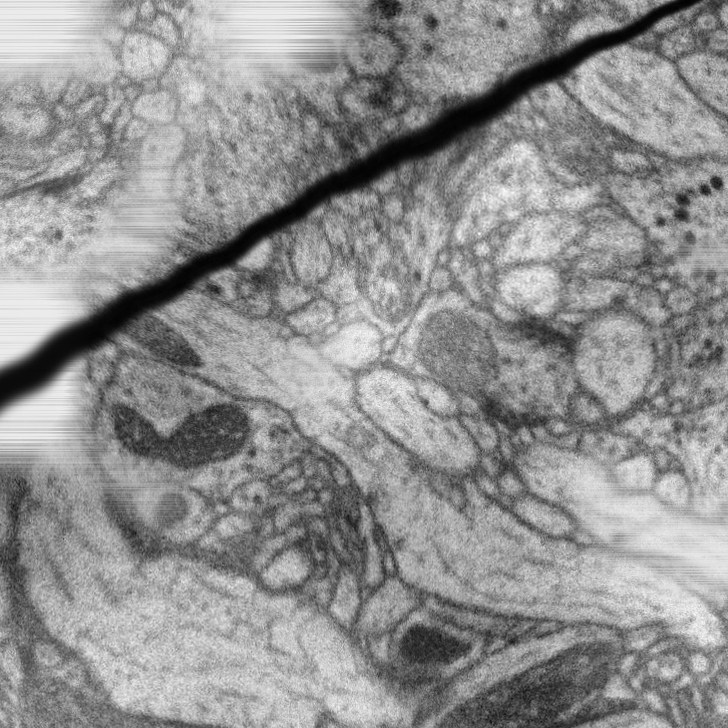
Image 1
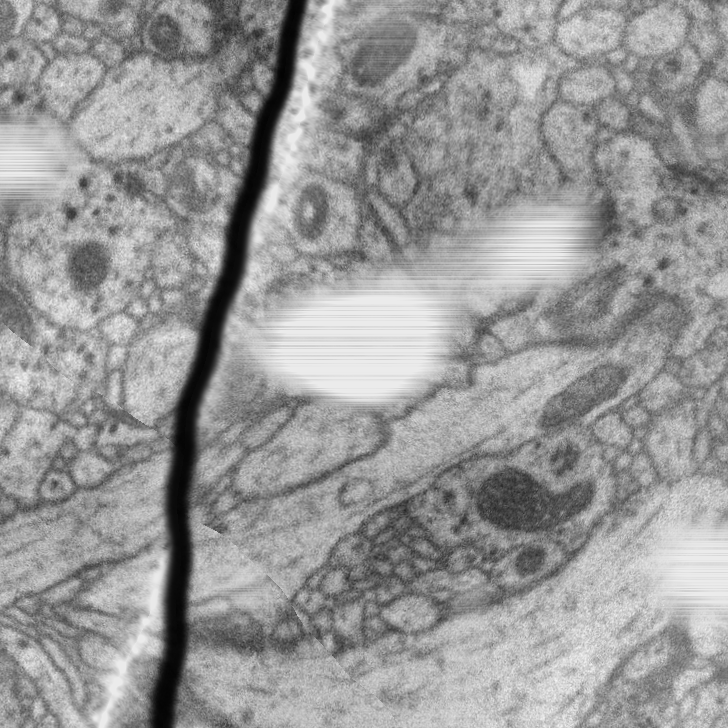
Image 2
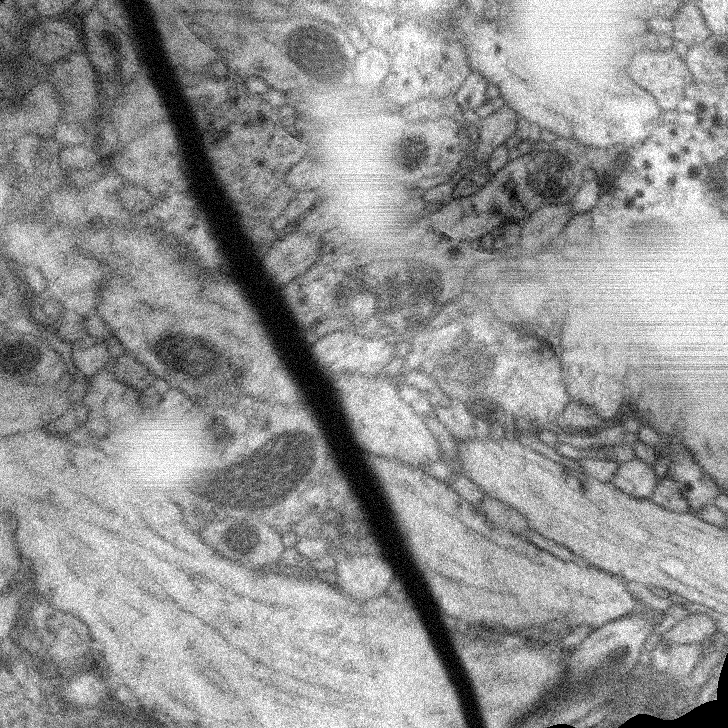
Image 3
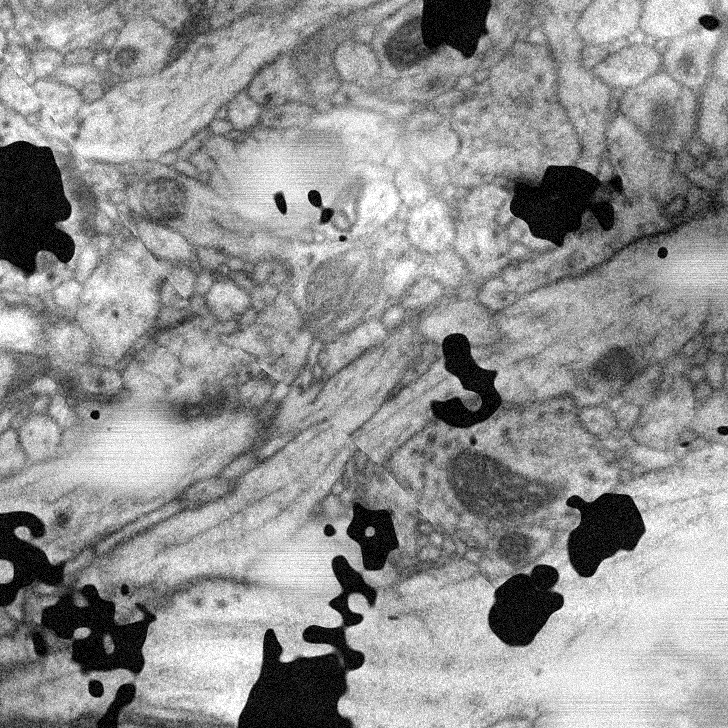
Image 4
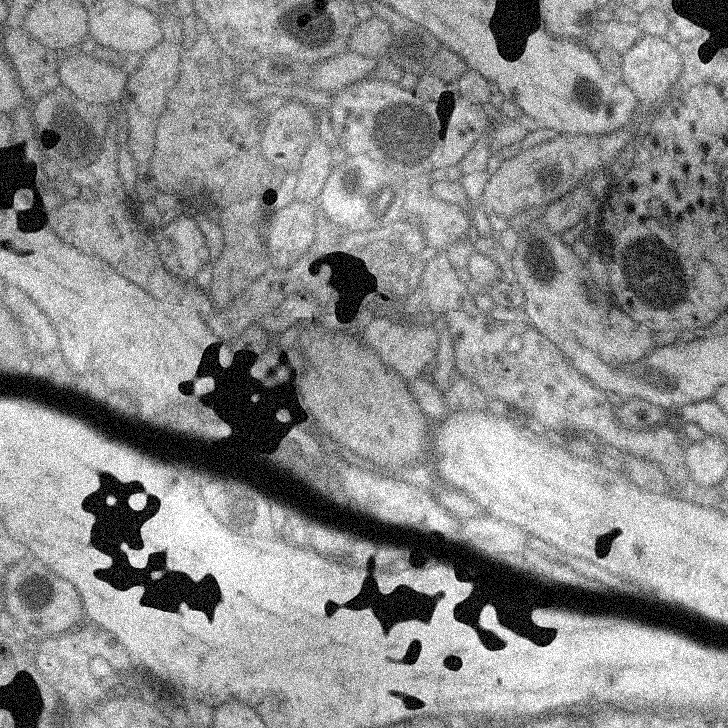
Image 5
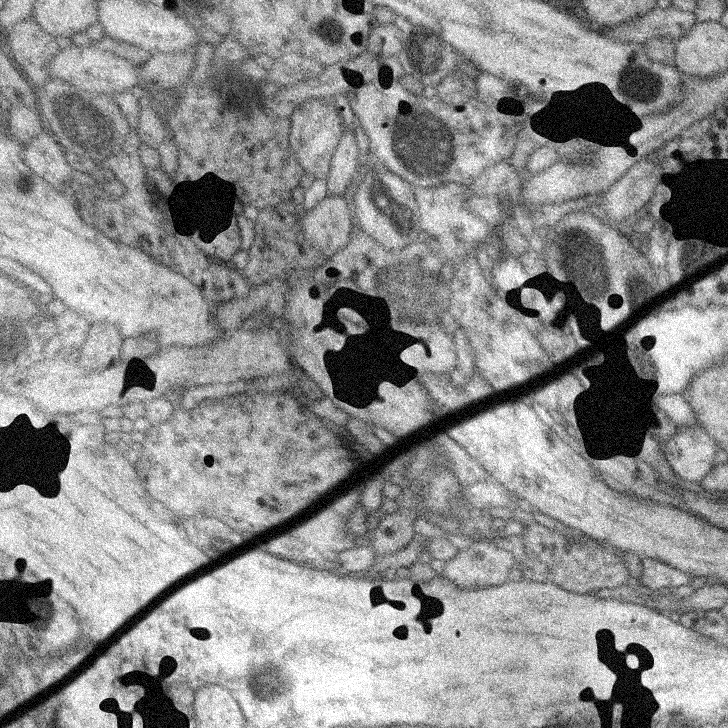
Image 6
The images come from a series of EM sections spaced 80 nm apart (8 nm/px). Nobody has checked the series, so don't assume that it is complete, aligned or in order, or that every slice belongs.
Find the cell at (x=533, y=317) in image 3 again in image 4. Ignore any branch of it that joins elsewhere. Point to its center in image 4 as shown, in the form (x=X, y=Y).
(x=224, y=301)

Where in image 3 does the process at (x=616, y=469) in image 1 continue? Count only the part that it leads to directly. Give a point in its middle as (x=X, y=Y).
(x=638, y=480)

